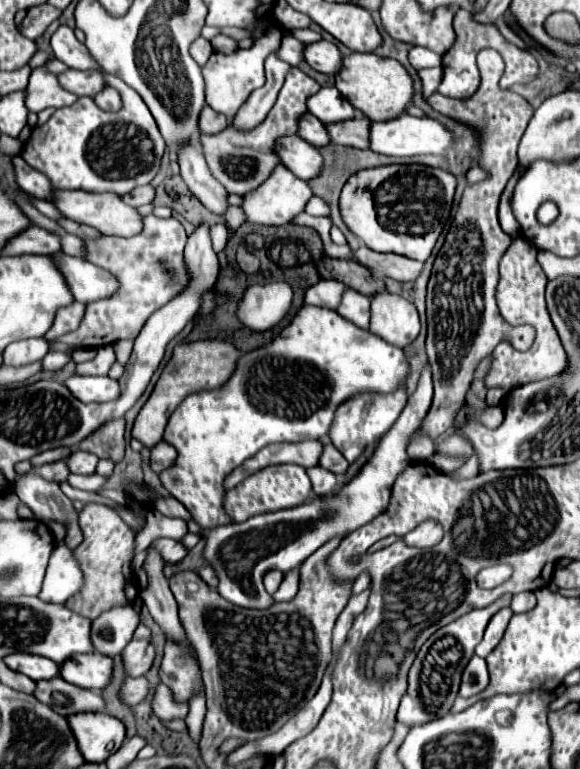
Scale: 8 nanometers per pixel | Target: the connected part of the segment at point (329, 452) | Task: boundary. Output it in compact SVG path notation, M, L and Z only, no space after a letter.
M332 443L324 445L324 451L320 455L318 465L324 467L324 469L328 469L328 471L332 471L334 475L344 475L346 469L348 469L348 461L340 455L340 451Z

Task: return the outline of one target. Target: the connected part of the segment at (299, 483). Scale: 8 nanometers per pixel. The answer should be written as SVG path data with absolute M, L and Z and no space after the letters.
M272 465L272 467L260 469L258 473L246 477L234 489L228 489L226 499L224 499L224 507L226 507L228 515L232 517L232 521L240 523L240 521L246 521L248 517L252 517L256 513L296 507L296 505L306 501L310 491L312 491L312 485L310 485L310 479L308 479L304 467L298 467L298 465Z

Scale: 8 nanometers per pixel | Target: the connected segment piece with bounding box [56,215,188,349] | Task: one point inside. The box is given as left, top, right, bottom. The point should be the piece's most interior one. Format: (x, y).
(149, 267)

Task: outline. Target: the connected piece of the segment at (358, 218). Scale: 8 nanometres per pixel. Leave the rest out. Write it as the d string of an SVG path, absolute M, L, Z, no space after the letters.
M412 163L412 165L384 165L384 167L362 169L344 183L340 193L340 213L346 227L372 251L398 253L408 259L426 261L444 229L446 219L450 219L454 189L456 189L456 179L450 171L434 169L426 165Z

